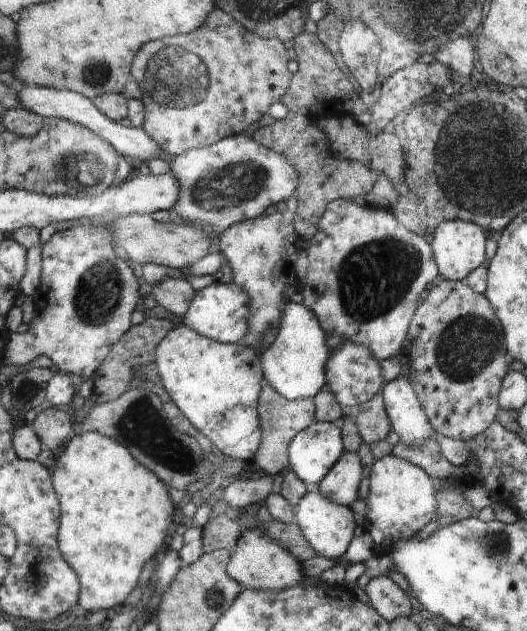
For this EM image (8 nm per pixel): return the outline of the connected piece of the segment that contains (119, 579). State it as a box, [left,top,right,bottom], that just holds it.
[52,431,175,612]

